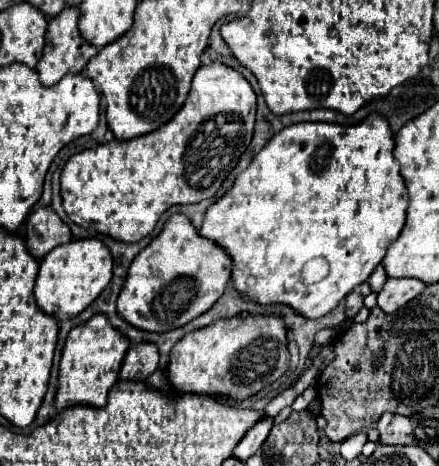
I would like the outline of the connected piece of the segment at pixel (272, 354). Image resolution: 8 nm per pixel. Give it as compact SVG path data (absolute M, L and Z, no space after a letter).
M242 313L232 319L218 319L212 325L196 329L184 335L170 353L168 379L178 393L200 393L200 395L222 395L234 399L246 399L258 393L262 387L274 383L290 363L288 339L286 339L286 323L278 315L250 315Z

